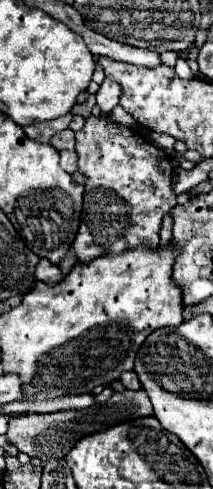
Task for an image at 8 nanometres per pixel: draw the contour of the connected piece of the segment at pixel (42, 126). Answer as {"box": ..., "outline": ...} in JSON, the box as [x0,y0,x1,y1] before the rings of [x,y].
{"box":[24,113,74,143],"outline":[[[68,113],[68,115],[62,115],[58,119],[50,119],[50,121],[44,121],[44,123],[30,123],[28,127],[24,127],[24,133],[32,139],[32,141],[38,141],[38,143],[50,143],[52,135],[64,131],[70,127],[74,119],[74,113]]]}

